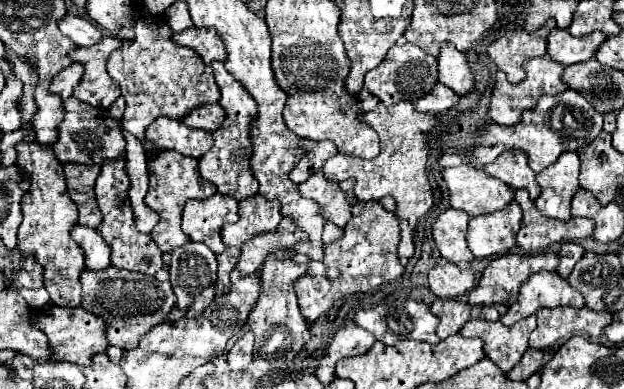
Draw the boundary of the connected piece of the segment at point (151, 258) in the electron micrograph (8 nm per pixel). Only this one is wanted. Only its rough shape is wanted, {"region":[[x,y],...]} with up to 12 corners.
{"region":[[125,159],[97,183],[101,235],[111,265],[155,275],[163,253],[137,231]]}

